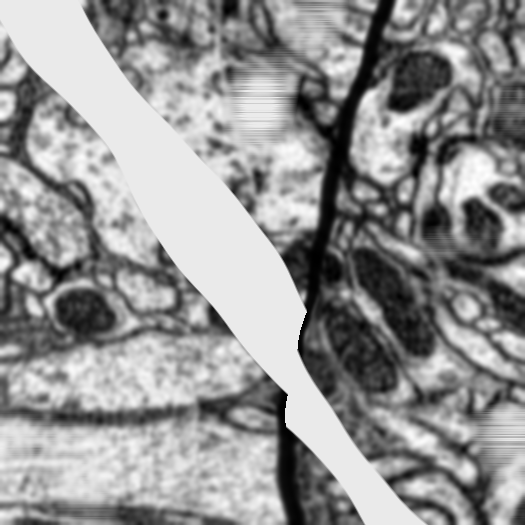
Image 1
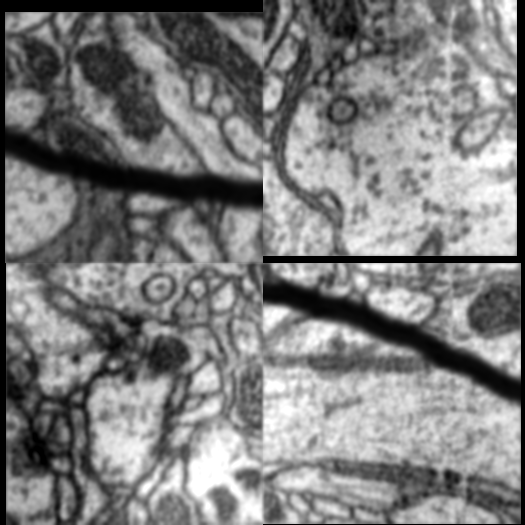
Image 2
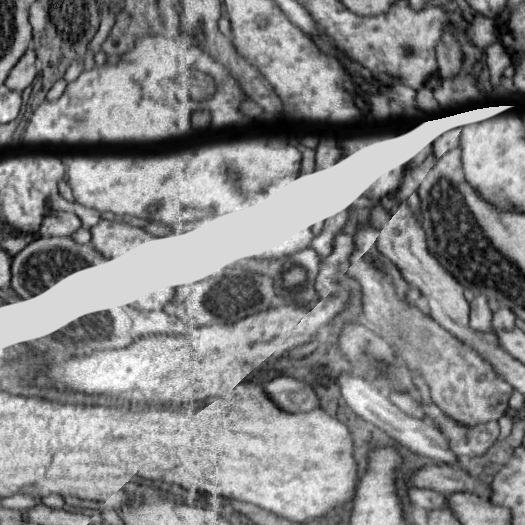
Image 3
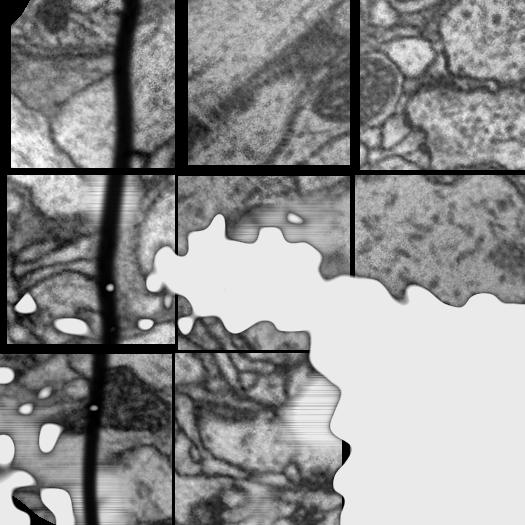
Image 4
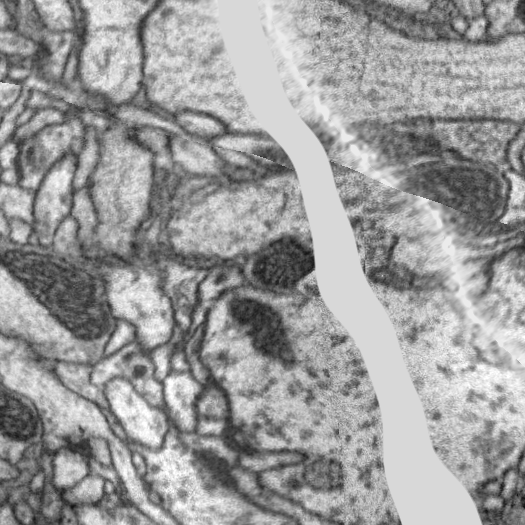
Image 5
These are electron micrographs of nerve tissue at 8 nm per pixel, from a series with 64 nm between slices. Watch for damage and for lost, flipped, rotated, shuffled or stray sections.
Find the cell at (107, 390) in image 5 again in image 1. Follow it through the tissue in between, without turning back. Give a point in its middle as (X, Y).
(381, 133)

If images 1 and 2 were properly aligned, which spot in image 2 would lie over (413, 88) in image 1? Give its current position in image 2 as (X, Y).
(159, 372)

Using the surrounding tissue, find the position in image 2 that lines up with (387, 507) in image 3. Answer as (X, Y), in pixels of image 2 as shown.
(118, 241)

